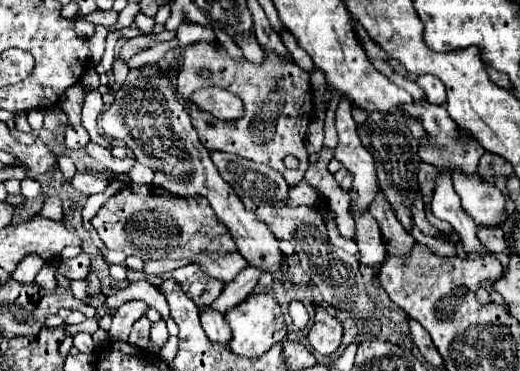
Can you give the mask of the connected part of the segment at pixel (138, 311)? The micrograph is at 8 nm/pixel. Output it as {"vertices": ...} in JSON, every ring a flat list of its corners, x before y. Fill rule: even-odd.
{"vertices":[[128,301,122,307,116,309,112,315,112,325,110,325,110,339,126,341,130,335,132,325,146,313,148,305,144,301]]}

